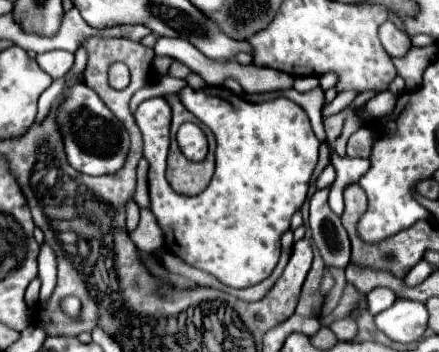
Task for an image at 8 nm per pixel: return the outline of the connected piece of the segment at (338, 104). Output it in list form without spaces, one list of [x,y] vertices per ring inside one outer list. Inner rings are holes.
[[[338,92],[338,96],[323,108],[323,118],[327,118],[333,114],[339,113],[340,110],[344,110],[344,108],[346,108],[346,106],[356,98],[356,96],[358,96],[358,92]]]

